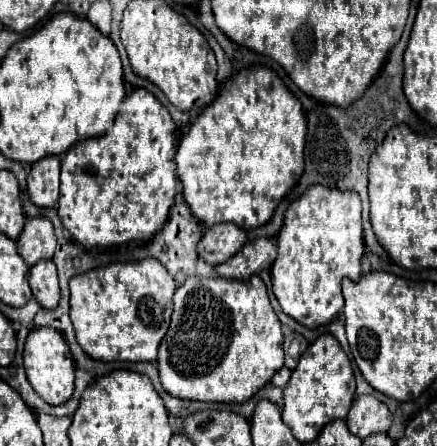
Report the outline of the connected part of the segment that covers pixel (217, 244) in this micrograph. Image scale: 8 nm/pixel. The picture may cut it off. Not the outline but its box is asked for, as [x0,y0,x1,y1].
[199,223,247,265]

